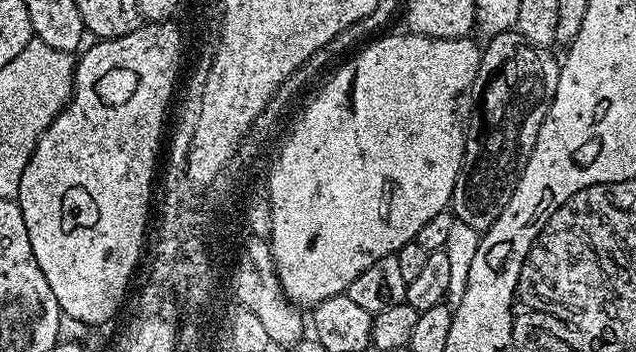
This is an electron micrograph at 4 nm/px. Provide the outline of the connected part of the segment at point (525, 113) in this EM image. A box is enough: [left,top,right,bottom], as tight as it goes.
[451,29,561,233]

